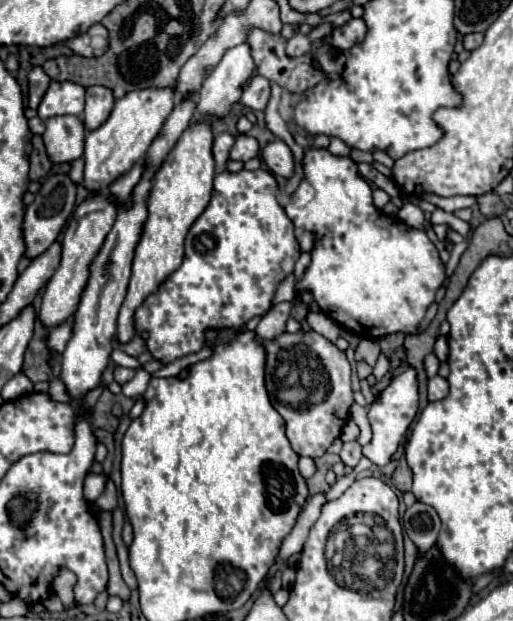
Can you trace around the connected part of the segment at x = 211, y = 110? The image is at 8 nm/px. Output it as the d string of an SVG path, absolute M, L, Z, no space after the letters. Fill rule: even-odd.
M248 42L230 48L202 84L198 102L200 118L224 116L240 100L242 86L252 78L254 70L256 64Z

